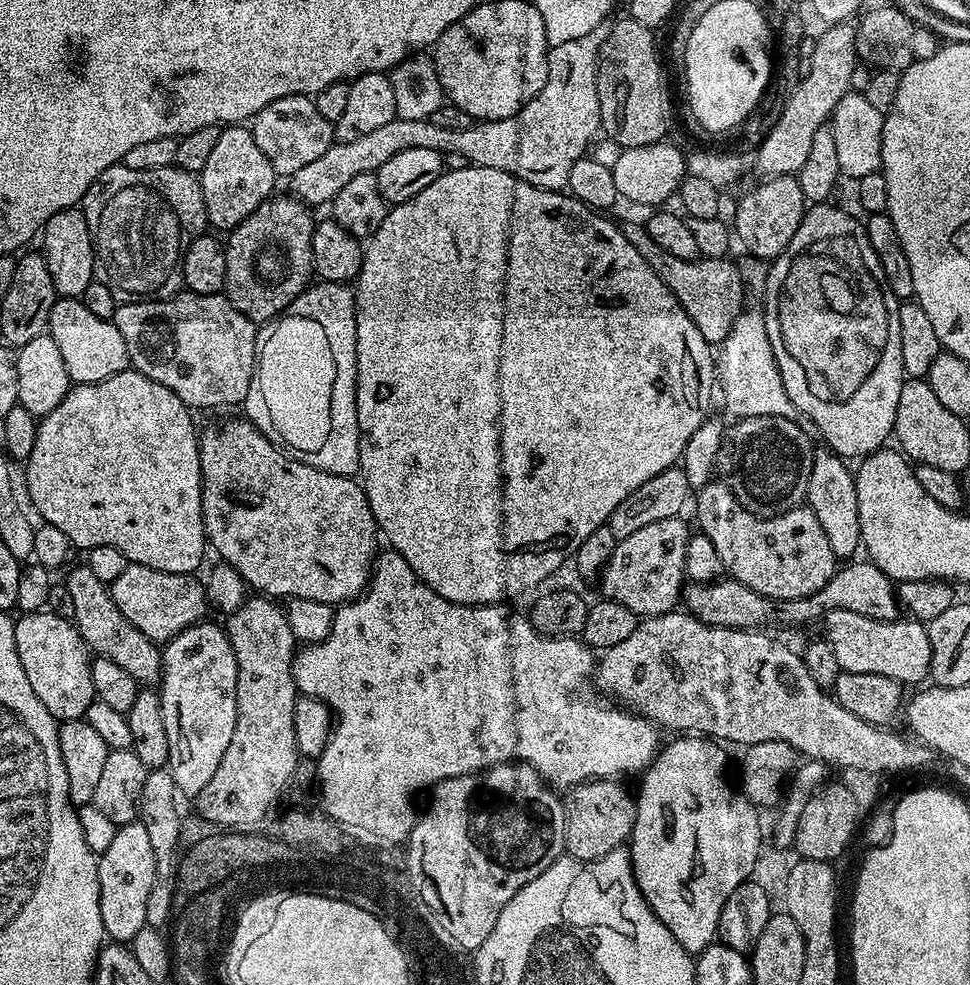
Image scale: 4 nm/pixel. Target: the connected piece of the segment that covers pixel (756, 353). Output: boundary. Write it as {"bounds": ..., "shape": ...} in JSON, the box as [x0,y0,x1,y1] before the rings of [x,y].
{"bounds":[718,310,801,421],"shape":[[[749,310],[741,311],[739,320],[732,328],[732,332],[725,338],[718,348],[718,392],[724,395],[724,404],[733,412],[736,418],[754,415],[776,415],[794,421],[801,419],[798,406],[790,402],[789,385],[784,384],[784,376],[780,373],[780,364],[776,361],[777,353],[774,351],[770,338],[766,334],[763,315],[756,316]]]}

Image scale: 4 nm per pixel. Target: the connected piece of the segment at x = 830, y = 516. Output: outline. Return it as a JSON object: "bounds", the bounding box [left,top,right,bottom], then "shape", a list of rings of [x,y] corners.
{"bounds":[806,446,861,562],"shape":[[[820,446],[813,451],[812,465],[810,466],[810,478],[806,487],[806,504],[812,509],[814,518],[818,518],[818,523],[822,530],[826,530],[826,539],[830,542],[830,550],[834,550],[837,561],[844,562],[855,557],[861,551],[860,543],[860,523],[858,522],[858,490],[856,489],[856,478],[853,469],[847,468],[845,457],[836,455],[827,447]]]}

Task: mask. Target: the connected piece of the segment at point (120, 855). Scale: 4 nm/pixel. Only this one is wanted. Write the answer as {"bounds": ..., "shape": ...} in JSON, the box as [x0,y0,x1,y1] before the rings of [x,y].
{"bounds":[96,822,156,945],"shape":[[[139,822],[119,825],[114,842],[99,853],[96,869],[104,935],[109,941],[127,945],[138,930],[146,927],[146,898],[150,898],[150,886],[156,881],[154,846],[150,846],[146,826]]]}

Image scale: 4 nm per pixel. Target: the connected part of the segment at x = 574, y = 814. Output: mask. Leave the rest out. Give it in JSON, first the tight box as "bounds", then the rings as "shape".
{"bounds":[564,778,636,860],"shape":[[[616,778],[586,780],[567,793],[564,800],[564,851],[567,855],[576,860],[597,860],[621,847],[631,837],[636,817],[636,802],[633,793],[628,793],[620,784],[623,783]]]}

